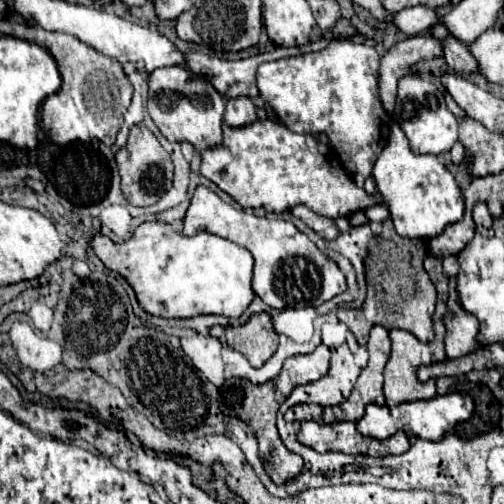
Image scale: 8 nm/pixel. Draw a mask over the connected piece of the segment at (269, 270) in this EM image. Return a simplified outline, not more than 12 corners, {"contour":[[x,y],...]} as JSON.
{"contour":[[198,186],[184,234],[246,246],[272,308],[316,308],[348,290],[292,222]]}

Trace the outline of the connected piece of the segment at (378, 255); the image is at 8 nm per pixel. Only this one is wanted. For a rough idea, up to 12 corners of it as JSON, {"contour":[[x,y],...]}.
{"contour":[[396,234],[370,242],[368,298],[338,318],[366,346],[370,328],[432,342],[436,288],[428,246]]}

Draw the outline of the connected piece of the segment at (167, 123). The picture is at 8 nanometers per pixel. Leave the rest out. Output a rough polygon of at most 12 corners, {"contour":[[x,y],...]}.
{"contour":[[182,66],[150,74],[148,112],[168,140],[222,142],[224,98]]}

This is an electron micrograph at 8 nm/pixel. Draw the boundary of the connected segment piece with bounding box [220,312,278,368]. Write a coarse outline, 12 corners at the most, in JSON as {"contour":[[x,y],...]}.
{"contour":[[266,312],[244,326],[222,328],[220,340],[254,368],[272,358],[278,334]]}

